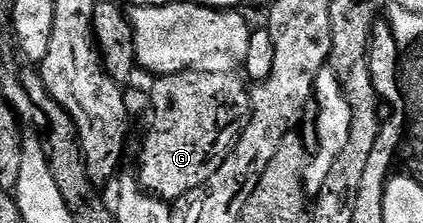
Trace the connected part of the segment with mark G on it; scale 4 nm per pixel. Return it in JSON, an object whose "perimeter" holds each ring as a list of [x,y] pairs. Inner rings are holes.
{"perimeter":[[[225,71],[171,72],[157,77],[150,88],[150,104],[154,107],[154,117],[150,120],[150,129],[146,132],[146,141],[142,144],[142,153],[138,156],[138,173],[136,179],[143,192],[158,197],[159,200],[173,202],[184,194],[204,186],[212,174],[224,161],[234,147],[252,107],[252,96],[237,80],[237,75]]]}

